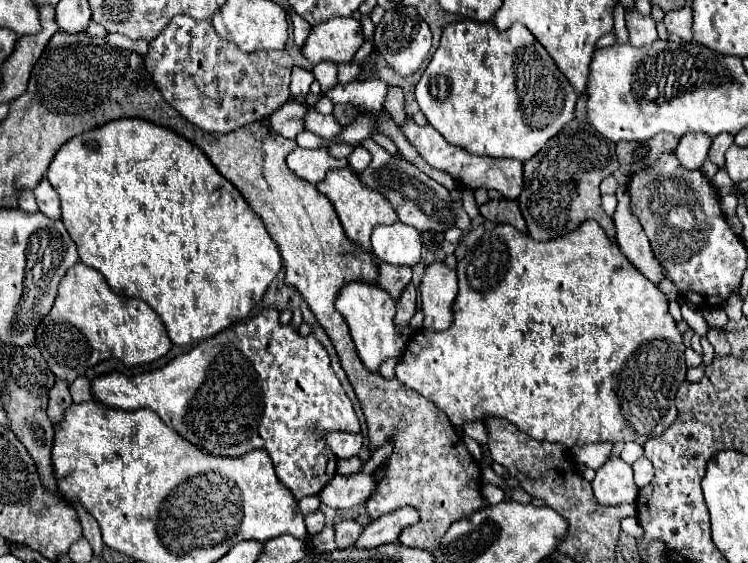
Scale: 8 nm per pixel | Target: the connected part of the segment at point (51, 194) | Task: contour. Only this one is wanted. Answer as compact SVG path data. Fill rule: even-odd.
M42 177L42 181L38 183L38 187L34 189L34 195L36 195L36 201L38 201L38 207L40 211L50 217L50 219L60 219L60 201L58 201L58 193L56 189L52 187L52 183Z

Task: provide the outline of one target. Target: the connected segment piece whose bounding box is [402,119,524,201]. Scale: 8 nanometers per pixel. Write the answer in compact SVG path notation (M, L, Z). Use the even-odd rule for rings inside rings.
M408 119L404 123L404 135L406 139L418 149L418 153L436 169L446 171L452 175L454 181L458 181L460 185L468 187L468 189L494 189L500 191L506 199L518 199L518 195L522 193L522 185L524 185L524 177L522 177L522 163L516 159L492 159L492 157L478 157L478 155L470 155L466 153L462 147L448 143L432 125L426 127L418 127L412 119Z

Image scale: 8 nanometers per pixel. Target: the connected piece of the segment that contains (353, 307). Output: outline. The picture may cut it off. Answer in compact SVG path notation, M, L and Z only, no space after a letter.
M350 283L348 287L342 289L342 293L336 299L336 309L344 315L352 341L356 345L358 357L362 359L362 365L378 373L380 365L390 359L390 357L400 357L404 351L404 339L396 335L396 325L394 325L394 301L386 291L382 291L376 285L366 285L366 283Z

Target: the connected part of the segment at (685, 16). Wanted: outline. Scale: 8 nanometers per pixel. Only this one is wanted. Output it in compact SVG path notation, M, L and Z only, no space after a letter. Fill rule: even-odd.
M684 5L678 11L670 11L664 15L666 29L678 35L682 41L692 41L692 7Z

